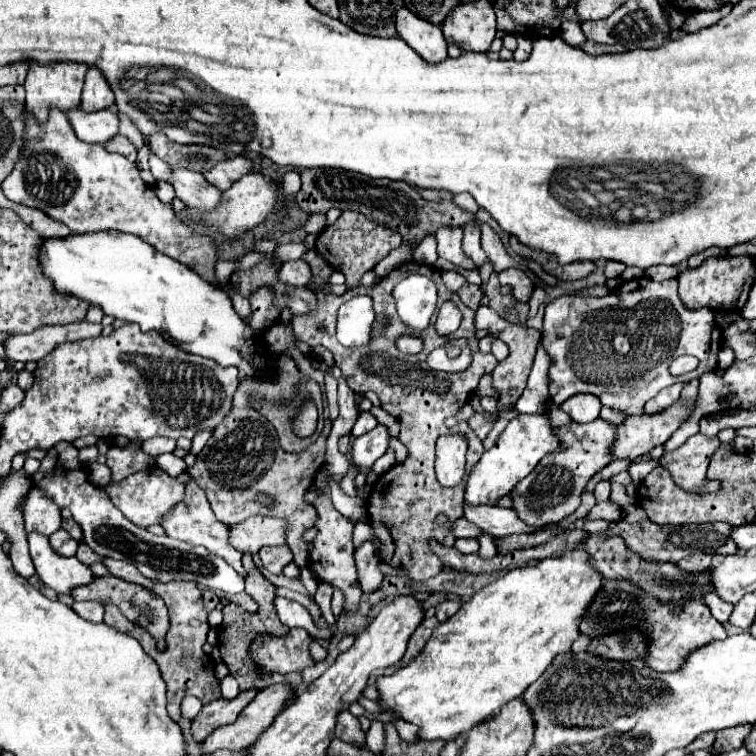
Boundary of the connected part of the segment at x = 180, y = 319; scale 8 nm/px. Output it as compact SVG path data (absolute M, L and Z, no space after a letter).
M103 230L97 234L73 234L65 240L47 238L41 246L39 262L43 274L53 280L61 294L71 294L89 304L97 304L103 308L105 314L113 318L137 322L145 332L157 330L165 340L175 342L189 354L211 358L221 366L235 366L239 370L239 382L249 378L257 380L267 368L267 356L257 350L257 344L253 340L255 330L251 330L251 326L235 312L231 296L221 286L205 282L189 266L153 250L153 246L133 234L117 234L115 230Z

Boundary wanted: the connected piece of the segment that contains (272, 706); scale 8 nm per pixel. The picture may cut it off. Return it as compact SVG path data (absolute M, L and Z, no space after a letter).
M267 686L261 690L249 706L239 714L237 722L229 726L221 726L213 730L201 744L203 754L213 754L215 750L245 750L249 748L257 736L273 722L277 712L281 712L285 698L289 698L289 690L285 686Z

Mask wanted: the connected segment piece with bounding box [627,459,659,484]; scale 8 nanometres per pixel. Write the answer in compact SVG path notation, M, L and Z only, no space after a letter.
M659 459L650 461L634 462L627 470L633 483L640 484L646 476L655 468L659 467Z

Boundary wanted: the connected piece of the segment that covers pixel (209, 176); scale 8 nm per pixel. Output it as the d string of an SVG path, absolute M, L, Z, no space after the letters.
M231 156L225 162L217 162L211 170L203 172L205 180L219 190L227 190L235 180L253 172L253 162L245 156Z

